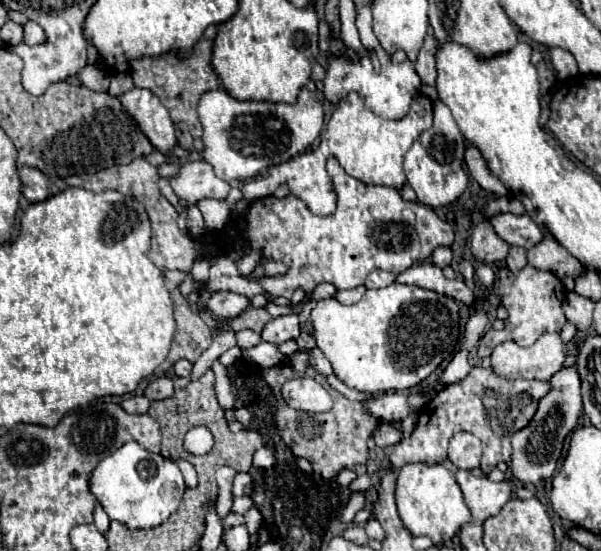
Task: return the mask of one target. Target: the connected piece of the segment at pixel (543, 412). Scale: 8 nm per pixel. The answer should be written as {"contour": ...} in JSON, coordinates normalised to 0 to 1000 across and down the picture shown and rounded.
{"contour":[[[947,644],[940,652],[937,670],[930,677],[923,677],[923,684],[917,684],[917,699],[920,699],[920,710],[910,713],[910,721],[903,721],[903,728],[897,728],[897,742],[894,742],[887,764],[874,779],[857,786],[850,797],[850,804],[854,804],[850,858],[867,877],[897,880],[900,873],[917,869],[917,862],[927,848],[927,833],[933,829],[933,819],[937,819],[937,800],[953,782],[953,775],[963,768],[963,757],[970,750],[967,713],[963,713],[967,691],[957,673],[953,644]]]}

